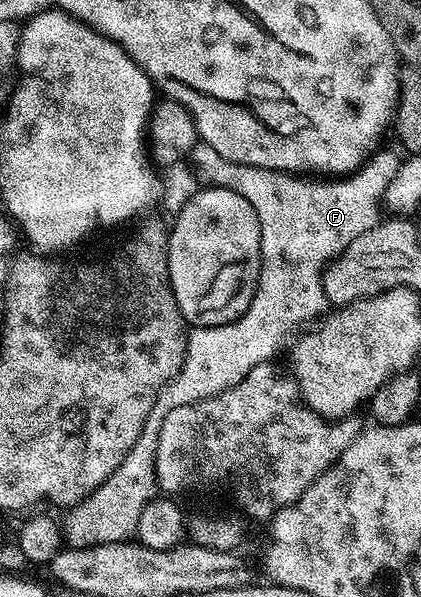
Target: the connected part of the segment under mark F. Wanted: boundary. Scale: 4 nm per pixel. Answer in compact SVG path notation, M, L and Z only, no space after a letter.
M200 142L196 144L191 153L191 160L197 163L196 175L206 185L235 190L235 194L243 194L243 198L247 198L247 202L255 206L255 218L259 218L261 227L261 273L257 279L257 289L247 310L238 320L210 328L194 327L186 335L183 366L179 374L172 376L167 386L159 390L151 406L151 414L147 414L147 422L143 422L143 430L139 430L139 438L135 438L135 446L127 450L127 458L123 458L119 466L115 466L115 474L108 476L91 495L66 511L69 513L66 514L65 520L63 519L62 537L68 547L85 549L99 544L130 541L137 533L139 517L143 515L143 506L150 504L159 492L155 474L155 454L159 450L159 430L163 430L163 422L167 414L171 414L171 410L179 406L187 406L203 398L211 398L243 382L243 378L247 378L247 374L251 374L255 366L270 363L277 358L273 356L280 354L281 347L285 343L288 345L302 329L320 321L326 315L330 307L330 302L325 296L326 269L338 256L345 253L351 242L355 242L355 238L367 234L367 230L381 223L385 192L401 169L399 156L393 152L381 151L374 151L373 155L356 171L351 171L340 178L310 178L305 174L276 172L270 168L231 162L231 158L223 158L223 154L218 154L212 146Z

